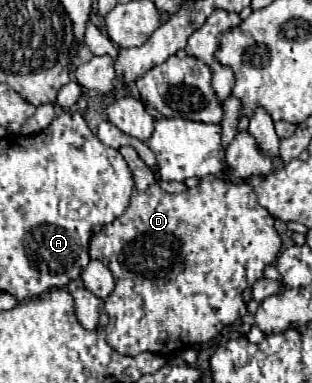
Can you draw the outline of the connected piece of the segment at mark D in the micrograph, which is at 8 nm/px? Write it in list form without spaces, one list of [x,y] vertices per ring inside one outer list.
[[[121,146],[119,152],[133,172],[135,190],[127,210],[93,234],[89,244],[89,256],[111,268],[115,278],[115,290],[105,298],[105,312],[109,314],[109,326],[105,328],[107,342],[125,356],[137,356],[141,352],[167,356],[185,346],[215,338],[225,326],[237,322],[241,312],[247,312],[243,290],[263,278],[265,266],[277,260],[281,238],[273,228],[275,220],[271,214],[263,210],[261,216],[257,208],[251,208],[251,200],[257,200],[251,186],[225,184],[215,176],[203,176],[195,188],[187,188],[181,194],[167,194],[157,186],[153,172],[133,146]]]

